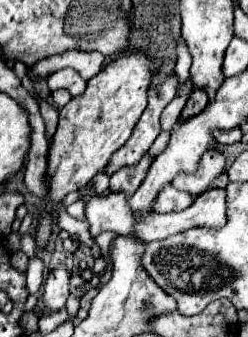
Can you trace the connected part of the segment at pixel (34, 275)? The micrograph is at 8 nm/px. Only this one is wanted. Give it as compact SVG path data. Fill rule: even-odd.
M34 255L34 257L30 257L28 259L28 271L26 271L26 277L28 277L28 293L36 293L38 289L40 289L40 285L42 285L42 277L44 275L44 263L42 263L42 259L38 257L38 255Z

